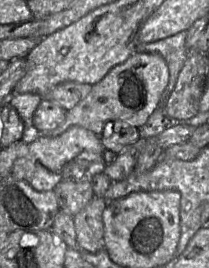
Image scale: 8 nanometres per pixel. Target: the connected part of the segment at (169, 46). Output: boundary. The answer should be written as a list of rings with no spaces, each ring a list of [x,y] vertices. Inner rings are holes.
[[[181,31],[162,40],[135,46],[134,52],[159,54],[167,63],[169,69],[169,82],[161,96],[158,104],[159,107],[165,106],[175,87],[179,72],[188,58],[185,46],[186,35],[187,31]]]

